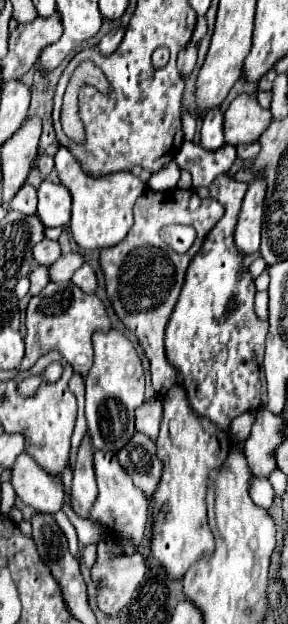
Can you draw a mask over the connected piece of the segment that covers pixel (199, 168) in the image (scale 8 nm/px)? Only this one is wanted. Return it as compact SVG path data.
M186 141L182 143L176 155L178 167L186 169L180 175L178 187L190 189L192 179L194 179L194 187L208 187L216 175L226 173L232 167L234 159L236 159L236 147L232 145L224 145L216 151L204 151L200 145Z

